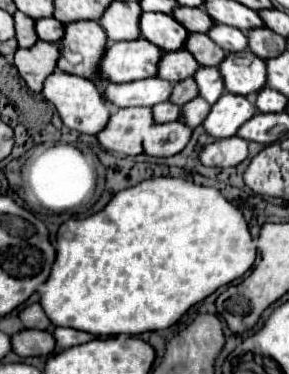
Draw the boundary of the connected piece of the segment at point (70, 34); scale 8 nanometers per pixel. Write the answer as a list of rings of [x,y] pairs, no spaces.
[[[71,22],[65,26],[65,44],[61,46],[61,58],[57,68],[101,84],[99,62],[107,50],[107,34],[99,22]]]

